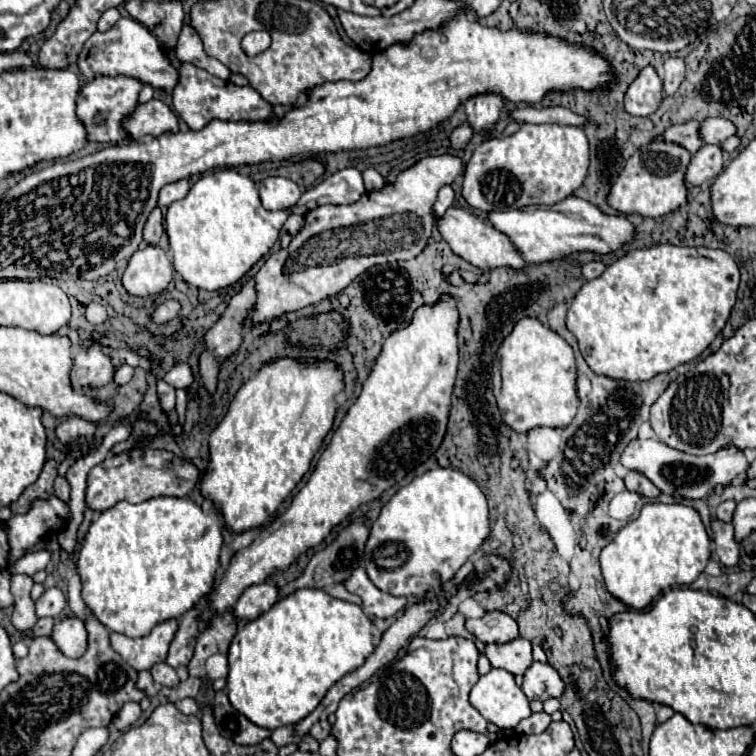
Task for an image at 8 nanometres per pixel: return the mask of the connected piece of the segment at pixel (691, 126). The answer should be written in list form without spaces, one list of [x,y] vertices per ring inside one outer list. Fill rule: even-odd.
[[[685,121],[679,125],[671,125],[659,139],[681,143],[687,151],[697,153],[703,147],[703,141],[699,137],[699,129],[701,129],[701,121]]]

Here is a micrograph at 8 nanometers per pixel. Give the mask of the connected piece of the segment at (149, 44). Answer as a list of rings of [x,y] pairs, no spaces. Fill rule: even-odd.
[[[121,17],[109,31],[95,31],[85,41],[77,57],[77,67],[85,79],[93,79],[95,75],[133,75],[135,79],[141,79],[141,83],[157,89],[173,89],[179,79],[179,71],[163,53],[157,37],[131,17]]]

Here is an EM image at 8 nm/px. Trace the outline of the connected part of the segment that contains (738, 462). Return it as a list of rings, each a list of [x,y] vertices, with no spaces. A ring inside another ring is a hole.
[[[633,439],[623,455],[621,455],[621,465],[631,469],[631,471],[639,471],[643,473],[655,487],[659,487],[661,493],[673,495],[673,497],[689,497],[689,499],[703,499],[707,497],[717,485],[727,487],[735,477],[743,477],[747,471],[747,457],[741,449],[737,449],[735,445],[727,445],[721,447],[715,453],[709,455],[689,455],[677,449],[667,447],[661,441],[655,439]],[[667,483],[671,487],[667,487]]]

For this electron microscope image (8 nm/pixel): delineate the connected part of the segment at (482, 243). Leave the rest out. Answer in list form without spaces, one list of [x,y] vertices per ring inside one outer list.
[[[449,207],[443,217],[435,217],[435,225],[437,225],[437,231],[443,237],[443,241],[447,241],[447,245],[461,259],[473,263],[479,269],[501,267],[501,265],[507,265],[513,269],[525,267],[525,261],[521,259],[521,255],[517,255],[517,251],[513,251],[513,245],[509,243],[509,239],[505,239],[505,235],[501,235],[487,221],[479,219],[477,215],[461,209],[461,207]]]

